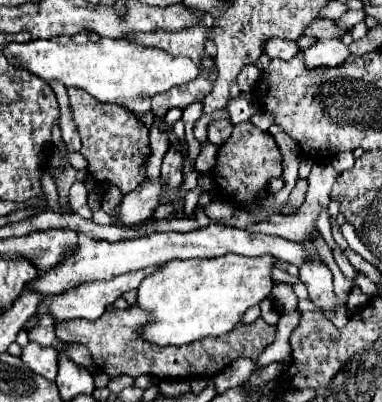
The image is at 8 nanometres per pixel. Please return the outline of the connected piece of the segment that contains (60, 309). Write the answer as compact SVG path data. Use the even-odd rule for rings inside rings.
M146 268L146 270L134 270L134 272L128 272L128 274L122 274L122 276L116 276L112 280L100 280L100 282L90 282L90 284L82 284L78 288L72 288L64 294L58 294L58 296L46 296L44 302L38 306L38 312L30 318L28 326L24 326L24 330L30 330L32 326L36 326L36 318L40 318L40 314L52 314L54 322L64 322L64 320L74 320L74 318L86 318L86 320L96 320L104 314L104 310L114 304L114 300L118 296L122 296L124 292L128 290L134 290L140 286L144 276L152 274L156 268Z

